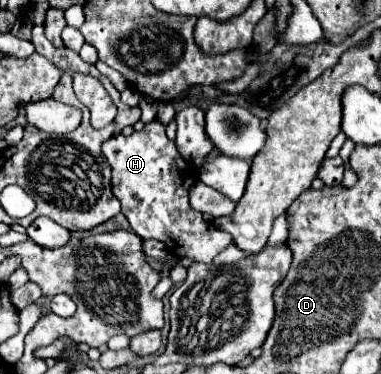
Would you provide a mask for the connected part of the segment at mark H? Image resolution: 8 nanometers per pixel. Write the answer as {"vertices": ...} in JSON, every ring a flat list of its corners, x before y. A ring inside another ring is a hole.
{"vertices":[[157,118,131,136,117,134,109,138,103,144,103,154,113,168,111,186,115,198,121,202,121,212,131,230,143,240,159,240,171,254,205,264,231,244,229,234,205,222,201,212,189,206,189,188,195,184,195,168,177,152,175,140,167,138,165,124]]}

